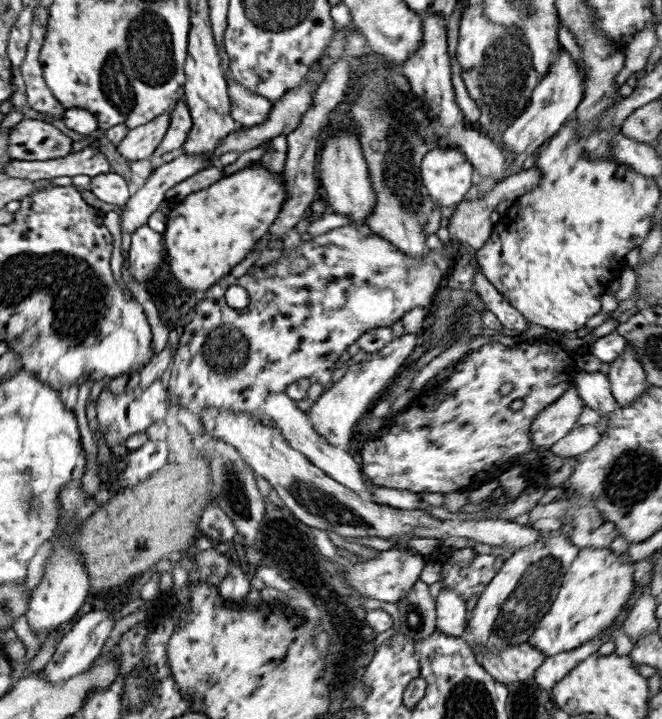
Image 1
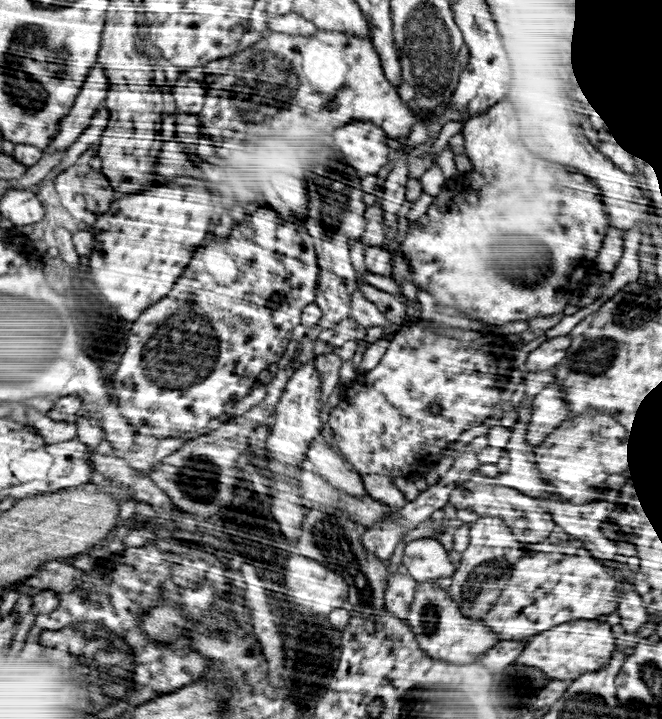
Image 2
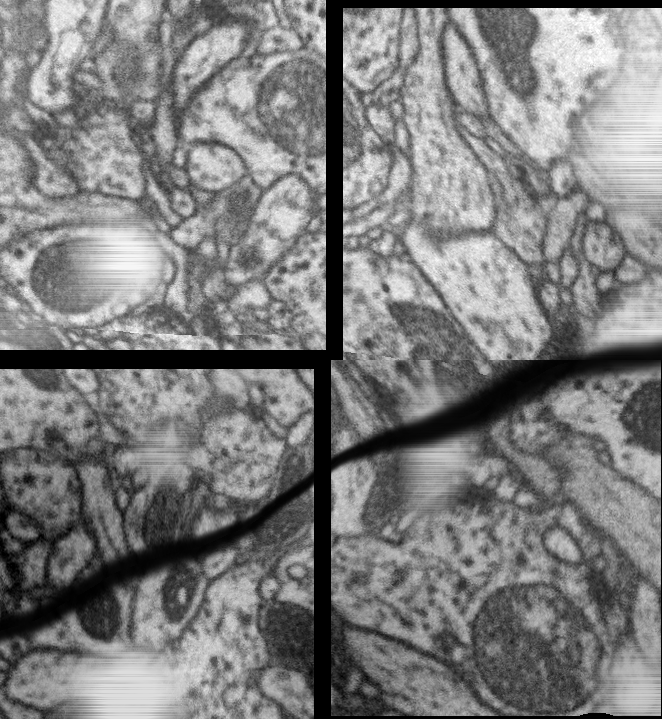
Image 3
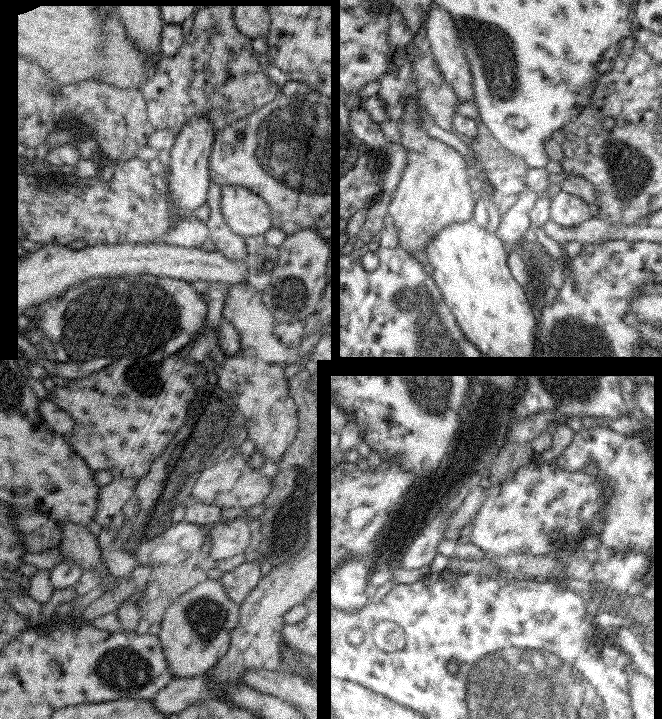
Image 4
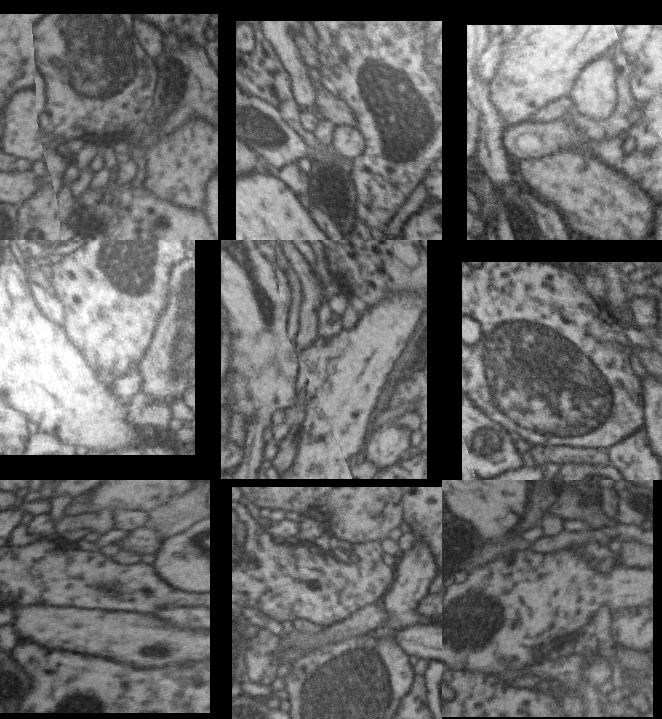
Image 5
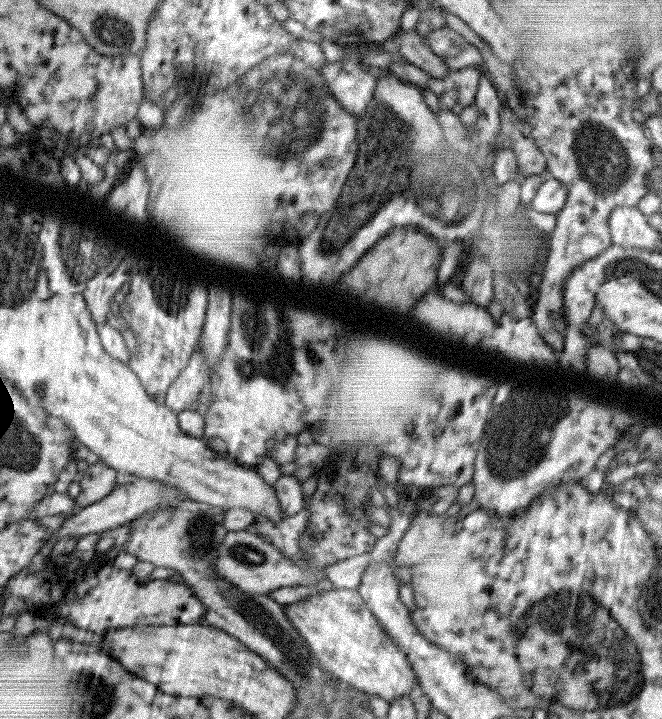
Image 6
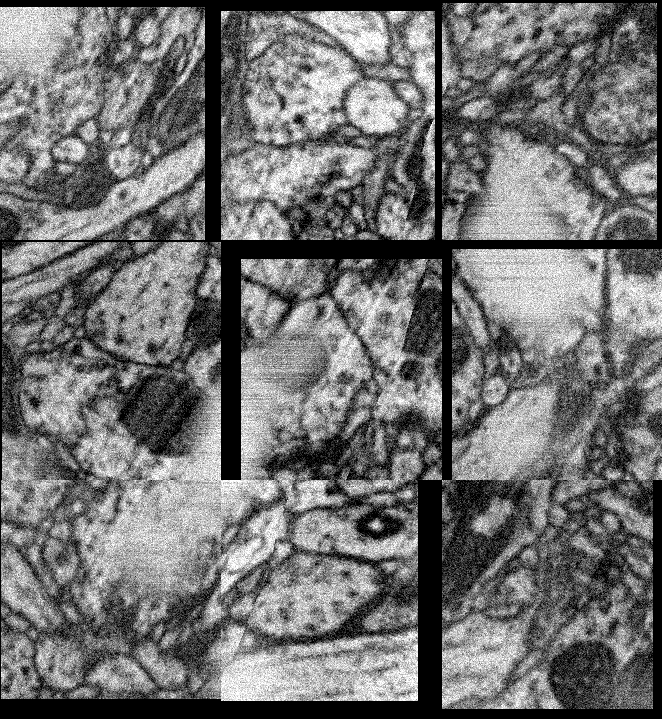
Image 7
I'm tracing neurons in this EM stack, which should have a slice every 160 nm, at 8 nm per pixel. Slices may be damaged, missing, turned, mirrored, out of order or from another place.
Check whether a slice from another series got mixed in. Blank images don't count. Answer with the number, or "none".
none

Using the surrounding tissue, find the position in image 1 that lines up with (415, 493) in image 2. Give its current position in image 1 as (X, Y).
(468, 499)

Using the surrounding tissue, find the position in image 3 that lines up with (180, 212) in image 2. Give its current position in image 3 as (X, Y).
(427, 238)

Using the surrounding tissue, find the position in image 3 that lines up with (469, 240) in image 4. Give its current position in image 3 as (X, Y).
(492, 272)

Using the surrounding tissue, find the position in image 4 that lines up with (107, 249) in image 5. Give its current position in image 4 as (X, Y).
(125, 368)

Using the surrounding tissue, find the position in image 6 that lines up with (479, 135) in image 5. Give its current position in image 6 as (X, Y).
(271, 588)

